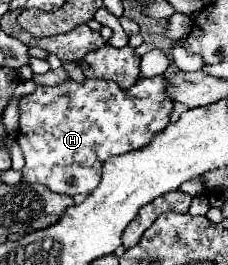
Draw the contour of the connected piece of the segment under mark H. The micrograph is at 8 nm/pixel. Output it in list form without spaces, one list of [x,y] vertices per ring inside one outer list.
[[[162,74],[154,78],[138,78],[138,82],[128,90],[122,90],[116,82],[108,80],[86,80],[84,84],[70,80],[58,86],[38,86],[34,94],[20,100],[18,144],[26,158],[26,166],[22,170],[24,182],[38,182],[48,186],[52,192],[68,196],[90,194],[100,184],[102,164],[110,156],[140,150],[148,146],[156,134],[164,132],[170,112],[174,110],[174,102],[168,96],[166,86],[168,80]]]

